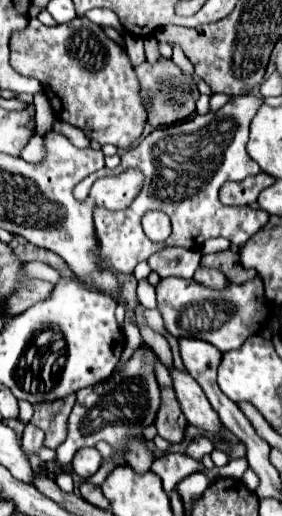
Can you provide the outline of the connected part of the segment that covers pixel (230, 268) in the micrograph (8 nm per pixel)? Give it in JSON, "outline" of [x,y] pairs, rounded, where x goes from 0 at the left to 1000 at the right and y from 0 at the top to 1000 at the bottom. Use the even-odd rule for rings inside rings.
{"outline":[[[816,484],[766,488],[766,492],[730,492],[730,496],[716,496],[709,512],[730,516],[730,519],[766,519],[766,523],[794,527],[794,535],[823,550],[865,550],[865,547],[908,539],[908,523],[865,523],[851,516],[844,492],[823,492]]]}

